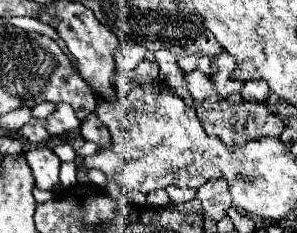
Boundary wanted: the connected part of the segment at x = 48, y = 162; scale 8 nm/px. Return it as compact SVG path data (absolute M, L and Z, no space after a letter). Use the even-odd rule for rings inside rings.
M49 147L27 149L25 159L39 189L53 189L59 183L59 157Z

